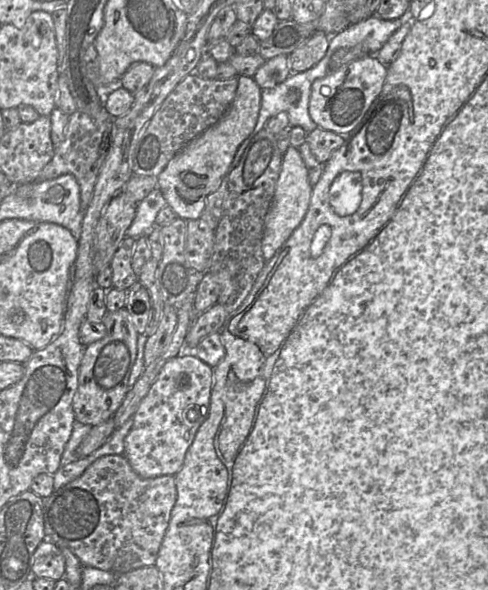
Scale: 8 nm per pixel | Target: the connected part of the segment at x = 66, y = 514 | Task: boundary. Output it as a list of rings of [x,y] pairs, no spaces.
[[[106,455],[94,461],[80,477],[43,499],[45,539],[49,539],[60,549],[70,549],[82,566],[125,573],[155,565],[176,500],[175,476],[142,478],[123,455]]]

